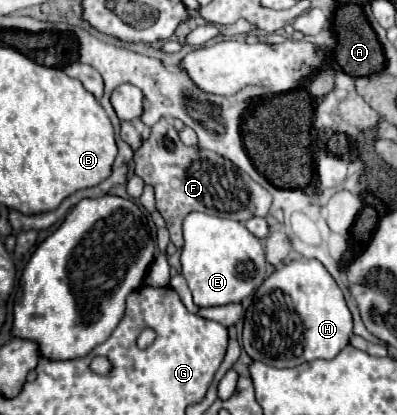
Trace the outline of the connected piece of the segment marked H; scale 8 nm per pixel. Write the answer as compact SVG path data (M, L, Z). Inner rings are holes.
M294 259L274 269L274 273L258 287L252 305L246 309L242 347L252 361L260 361L270 367L296 367L306 361L336 357L348 345L350 335L352 313L334 277L318 259Z

